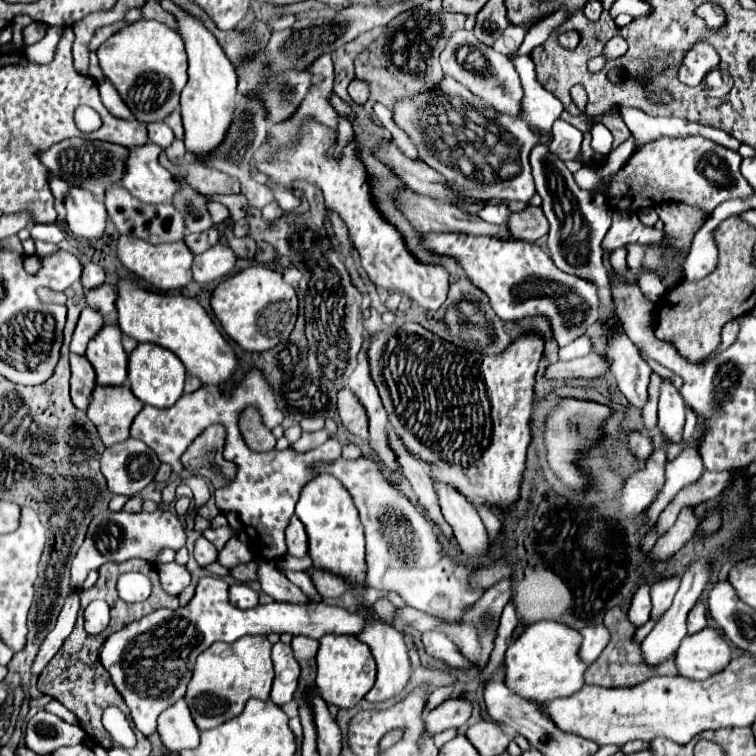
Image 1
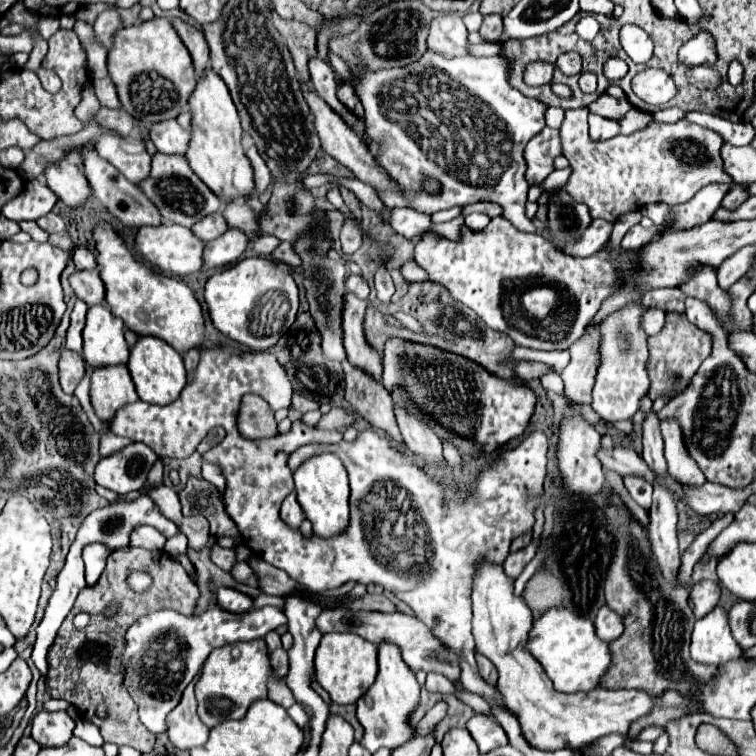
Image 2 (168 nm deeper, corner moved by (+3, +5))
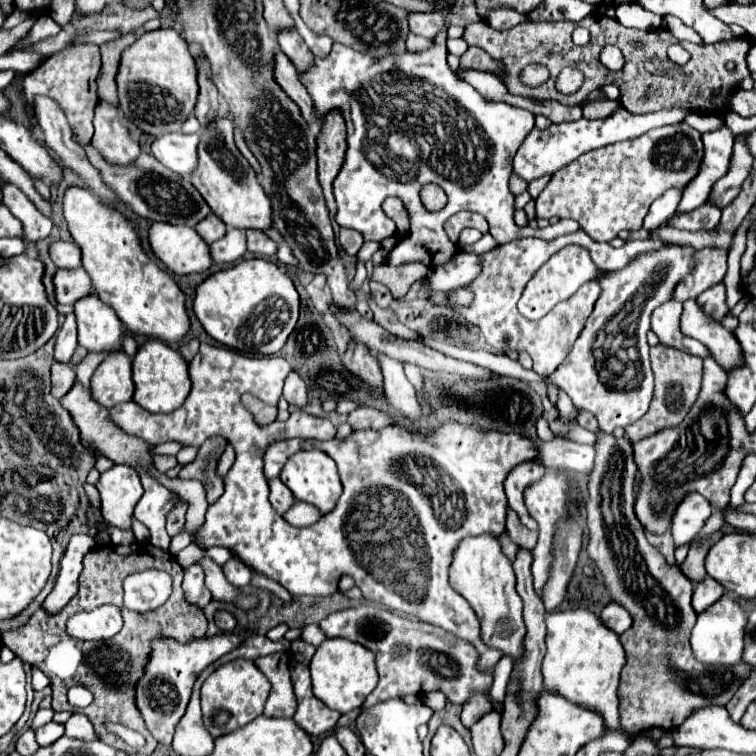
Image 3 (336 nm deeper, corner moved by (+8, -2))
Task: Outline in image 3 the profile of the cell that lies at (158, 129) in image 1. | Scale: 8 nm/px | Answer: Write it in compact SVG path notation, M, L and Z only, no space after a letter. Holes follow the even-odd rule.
M165 133L153 141L151 151L155 159L161 161L167 169L189 179L197 169L197 145L199 145L197 133L195 135Z

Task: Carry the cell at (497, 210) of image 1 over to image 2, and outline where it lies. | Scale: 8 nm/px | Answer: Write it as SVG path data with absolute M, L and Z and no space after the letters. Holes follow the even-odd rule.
M474 212L474 214L468 214L468 216L466 216L466 224L472 226L472 230L482 230L488 222L490 222L490 216L488 216L488 214Z

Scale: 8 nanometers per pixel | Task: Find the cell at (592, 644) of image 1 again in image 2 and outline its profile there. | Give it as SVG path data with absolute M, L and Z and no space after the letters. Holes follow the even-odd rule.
M604 606L598 614L596 614L596 620L594 620L594 626L596 626L596 636L604 642L612 642L614 638L618 638L624 630L622 626L622 620L618 620L618 614L614 614L608 606Z

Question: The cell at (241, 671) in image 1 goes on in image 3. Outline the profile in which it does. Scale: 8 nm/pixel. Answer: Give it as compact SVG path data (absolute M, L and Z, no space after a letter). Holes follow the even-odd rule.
M235 659L217 667L201 687L201 709L203 723L213 737L227 735L239 727L245 727L249 721L263 713L263 705L269 697L271 683L259 673L253 661Z

